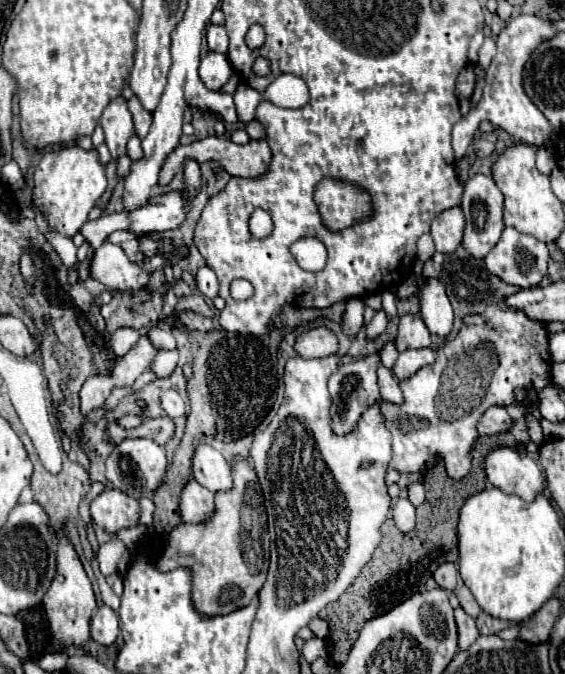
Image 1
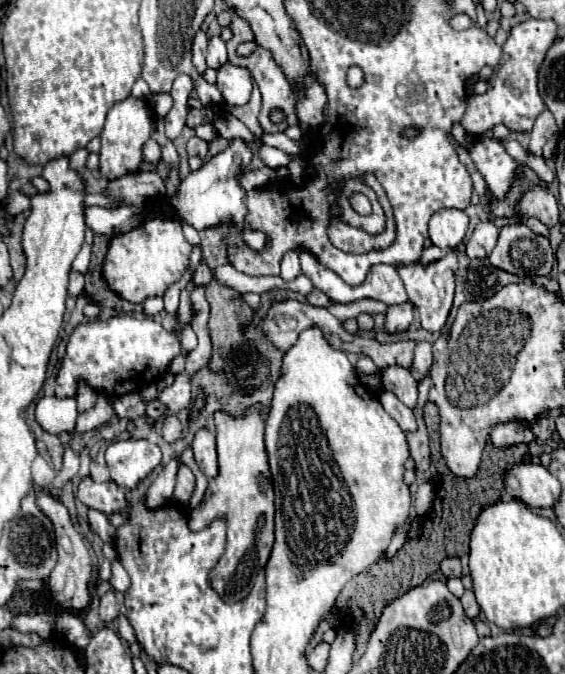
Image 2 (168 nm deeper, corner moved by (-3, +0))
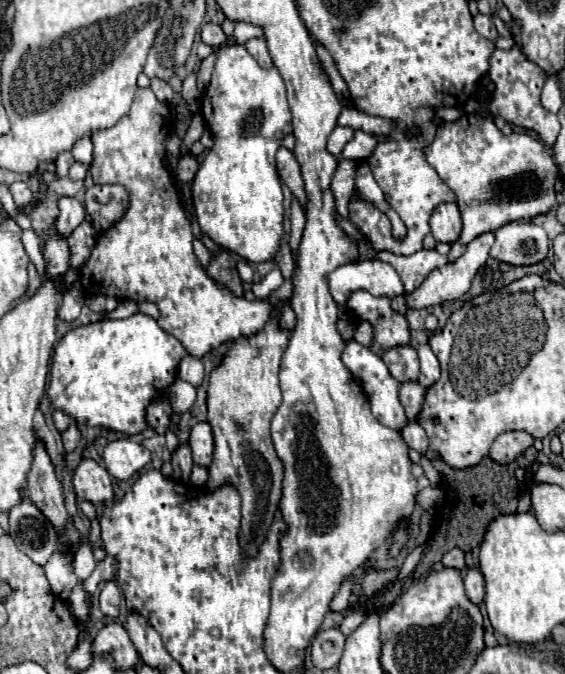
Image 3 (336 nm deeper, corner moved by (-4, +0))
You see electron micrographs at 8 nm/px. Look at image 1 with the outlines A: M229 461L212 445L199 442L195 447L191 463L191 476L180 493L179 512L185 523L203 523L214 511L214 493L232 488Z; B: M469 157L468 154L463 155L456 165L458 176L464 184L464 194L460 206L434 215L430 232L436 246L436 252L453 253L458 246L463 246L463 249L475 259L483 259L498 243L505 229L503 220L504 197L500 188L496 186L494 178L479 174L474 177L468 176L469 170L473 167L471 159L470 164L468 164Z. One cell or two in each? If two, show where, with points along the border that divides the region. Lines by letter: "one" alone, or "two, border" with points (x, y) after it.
A: two, border (191, 476), (202, 484), (213, 494)
B: two, border (460, 206), (464, 218), (461, 245)

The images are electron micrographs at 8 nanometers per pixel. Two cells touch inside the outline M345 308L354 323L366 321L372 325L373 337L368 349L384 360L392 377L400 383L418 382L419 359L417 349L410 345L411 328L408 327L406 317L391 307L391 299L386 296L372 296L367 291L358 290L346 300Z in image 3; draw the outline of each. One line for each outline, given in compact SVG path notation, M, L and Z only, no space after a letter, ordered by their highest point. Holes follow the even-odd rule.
M358 290L346 300L345 308L354 323L366 321L372 325L373 337L368 349L374 355L383 357L384 352L394 347L410 345L411 328L406 317L391 307L390 298Z
M411 345L394 347L384 352L381 358L396 381L400 383L418 382L419 359L417 349Z

